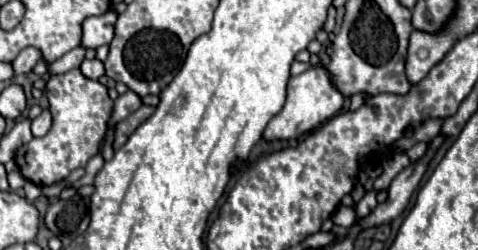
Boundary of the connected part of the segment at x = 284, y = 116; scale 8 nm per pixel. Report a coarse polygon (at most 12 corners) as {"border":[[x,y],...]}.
{"border":[[324,68],[288,80],[266,142],[296,140],[338,114],[344,96]]}

